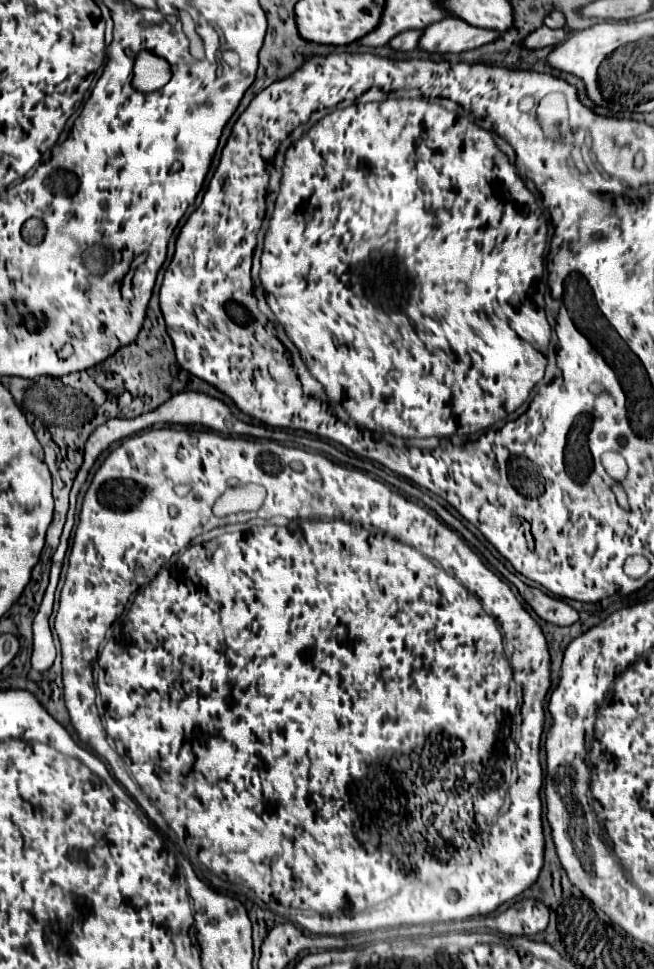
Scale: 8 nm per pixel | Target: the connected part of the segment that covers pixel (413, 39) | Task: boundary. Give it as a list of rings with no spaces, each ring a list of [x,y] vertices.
[[[403,31],[401,35],[393,37],[389,45],[397,51],[413,51],[417,49],[417,39],[421,39],[421,31]]]

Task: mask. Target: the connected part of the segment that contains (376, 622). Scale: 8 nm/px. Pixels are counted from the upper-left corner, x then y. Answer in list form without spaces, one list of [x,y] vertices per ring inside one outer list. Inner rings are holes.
[[[153,427],[153,428],[150,428],[150,429],[147,429],[147,430],[145,430],[145,431],[143,431],[143,432],[141,432],[141,433],[139,433],[139,435],[133,435],[133,437],[129,437],[129,439],[125,439],[125,441],[123,441],[123,443],[121,443],[121,445],[119,445],[119,447],[117,447],[117,449],[115,449],[115,451],[111,451],[111,453],[109,453],[109,457],[107,457],[107,459],[105,459],[105,461],[103,461],[103,465],[101,465],[101,467],[99,467],[99,469],[97,469],[97,473],[95,473],[95,477],[93,477],[93,481],[91,481],[91,485],[89,485],[89,489],[87,489],[87,493],[85,493],[85,497],[83,497],[83,507],[81,507],[81,515],[79,515],[79,525],[77,525],[77,531],[75,531],[75,539],[73,539],[73,549],[71,549],[71,555],[69,555],[69,569],[67,569],[67,577],[65,577],[65,585],[63,585],[63,591],[61,591],[61,601],[59,601],[59,611],[57,611],[57,617],[55,617],[55,629],[57,629],[57,633],[59,633],[59,639],[61,639],[61,653],[63,653],[63,693],[65,693],[65,705],[67,705],[67,711],[69,711],[69,717],[71,717],[71,723],[73,723],[73,727],[75,727],[75,731],[77,731],[77,735],[79,735],[79,739],[81,739],[81,741],[83,741],[83,743],[87,743],[87,745],[91,745],[91,749],[93,749],[93,751],[97,751],[97,755],[101,755],[101,757],[103,757],[103,759],[105,759],[105,761],[107,761],[107,763],[109,763],[109,765],[111,765],[111,771],[113,771],[113,775],[115,775],[115,779],[117,779],[117,781],[119,781],[119,783],[121,783],[121,785],[123,785],[123,787],[125,787],[125,789],[127,789],[127,791],[129,791],[129,795],[131,795],[131,797],[133,797],[133,799],[135,799],[135,801],[136,801],[136,802],[137,802],[137,803],[139,803],[139,805],[141,805],[141,807],[143,807],[143,811],[145,811],[145,814],[146,814],[146,815],[147,815],[147,817],[148,817],[148,819],[149,819],[149,820],[150,820],[150,821],[151,821],[151,822],[152,822],[152,823],[155,823],[155,826],[156,826],[156,828],[157,828],[157,829],[158,829],[158,830],[159,830],[159,831],[160,831],[160,832],[161,832],[161,833],[162,833],[162,834],[163,834],[163,835],[164,835],[164,836],[166,836],[166,837],[168,837],[168,838],[169,838],[169,839],[170,839],[170,840],[171,840],[171,841],[173,841],[173,842],[174,842],[174,844],[176,844],[176,842],[177,842],[177,844],[178,844],[178,846],[179,846],[179,847],[180,847],[180,850],[181,850],[181,852],[182,852],[182,854],[183,854],[183,855],[184,855],[184,856],[185,856],[185,857],[186,857],[186,858],[187,858],[187,849],[193,849],[193,851],[195,851],[195,853],[197,853],[197,857],[198,857],[198,858],[199,858],[199,861],[200,861],[200,859],[201,859],[201,863],[202,863],[202,864],[203,864],[203,866],[205,866],[205,868],[206,868],[206,869],[207,869],[207,870],[209,870],[209,871],[213,871],[213,873],[215,873],[215,875],[219,875],[219,877],[221,877],[221,879],[224,879],[224,880],[225,880],[225,881],[231,881],[231,885],[233,885],[233,883],[237,883],[237,885],[241,885],[241,886],[245,886],[245,887],[244,887],[244,888],[243,888],[243,892],[245,892],[245,893],[243,893],[243,894],[244,894],[244,895],[245,895],[245,897],[246,897],[246,898],[247,898],[247,899],[248,899],[248,900],[250,900],[250,901],[251,901],[251,902],[253,902],[253,903],[255,903],[255,904],[257,904],[257,905],[258,905],[258,906],[260,906],[260,907],[263,907],[263,908],[265,908],[265,909],[270,909],[270,910],[271,910],[271,911],[273,911],[273,912],[278,912],[278,913],[280,913],[280,909],[297,909],[297,911],[303,911],[303,913],[295,913],[295,915],[289,915],[289,917],[287,917],[287,919],[289,919],[289,921],[293,921],[293,923],[297,923],[297,925],[301,925],[301,927],[303,927],[303,929],[307,929],[307,931],[309,931],[309,933],[315,933],[315,935],[345,935],[345,933],[363,933],[363,931],[375,931],[375,929],[385,929],[385,927],[401,927],[401,925],[421,925],[421,923],[445,923],[445,921],[461,921],[461,919],[469,919],[469,917],[475,917],[475,915],[489,915],[489,913],[493,913],[493,911],[495,911],[495,909],[497,909],[497,907],[499,907],[499,905],[501,905],[501,903],[505,903],[505,901],[509,901],[509,899],[513,899],[513,897],[517,897],[517,895],[521,895],[521,893],[523,893],[523,891],[525,891],[525,889],[527,889],[527,887],[531,887],[531,885],[533,885],[533,883],[535,883],[535,881],[537,881],[537,877],[539,877],[539,871],[541,871],[541,867],[543,867],[543,847],[545,847],[545,841],[543,841],[543,825],[541,825],[541,799],[539,799],[539,789],[541,789],[541,785],[543,785],[543,771],[541,771],[541,765],[539,765],[539,741],[541,741],[541,731],[543,731],[543,721],[545,721],[545,711],[543,711],[543,703],[545,703],[545,695],[547,695],[547,691],[549,691],[549,685],[551,685],[551,673],[549,673],[549,671],[551,671],[551,669],[549,669],[549,665],[551,665],[551,661],[549,661],[549,651],[547,651],[547,641],[545,641],[545,635],[543,635],[543,631],[541,631],[541,627],[539,627],[539,625],[537,625],[537,621],[535,621],[535,619],[533,619],[533,617],[531,617],[531,615],[529,615],[529,613],[527,613],[527,611],[525,611],[525,607],[523,607],[523,605],[521,605],[521,603],[519,603],[519,601],[517,601],[517,597],[515,597],[515,595],[513,595],[513,591],[511,591],[511,587],[509,587],[509,585],[507,585],[507,583],[503,583],[503,581],[501,581],[501,579],[499,579],[499,577],[497,577],[497,575],[495,575],[495,573],[493,573],[493,571],[491,571],[491,569],[487,569],[487,567],[485,567],[485,563],[483,563],[483,561],[481,561],[481,559],[479,559],[479,557],[477,557],[477,555],[475,555],[475,553],[473,553],[473,551],[471,551],[471,547],[469,547],[469,545],[467,545],[467,543],[465,543],[465,539],[463,539],[463,537],[461,537],[461,535],[459,535],[459,533],[457,533],[457,531],[453,531],[453,529],[451,529],[451,527],[449,527],[449,525],[445,525],[445,523],[441,523],[441,521],[439,521],[439,519],[437,519],[437,517],[435,517],[435,515],[433,515],[433,513],[429,513],[429,511],[427,511],[427,509],[423,509],[423,507],[421,507],[421,505],[417,505],[417,503],[413,503],[413,501],[409,501],[409,499],[407,499],[407,497],[403,497],[403,495],[399,495],[399,493],[395,493],[395,491],[391,491],[391,489],[389,489],[389,487],[387,487],[387,485],[383,485],[383,483],[381,483],[381,481],[377,481],[377,479],[373,479],[373,477],[369,477],[369,475],[367,475],[367,473],[361,473],[361,471],[357,471],[357,469],[355,469],[355,468],[351,468],[351,467],[348,467],[348,466],[346,466],[346,465],[337,465],[337,463],[333,463],[333,461],[332,461],[332,460],[330,460],[330,459],[327,459],[327,457],[325,457],[325,456],[324,456],[324,455],[322,455],[322,454],[320,454],[320,453],[309,453],[309,451],[303,451],[303,449],[297,449],[297,447],[285,447],[285,445],[281,445],[281,443],[277,443],[277,441],[263,441],[263,439],[261,439],[261,441],[253,441],[253,439],[243,439],[243,437],[225,437],[225,435],[219,435],[219,433],[213,433],[213,431],[188,431],[188,430],[186,430],[186,429],[175,429],[175,428],[172,428],[172,427],[164,427],[164,428],[163,428],[163,427],[161,427],[161,428],[157,428],[157,427]],[[231,481],[233,481],[233,483],[237,483],[237,485],[247,485],[247,483],[257,483],[257,485],[263,485],[263,487],[265,487],[265,489],[267,489],[267,499],[265,499],[265,503],[263,503],[263,507],[261,507],[261,509],[259,509],[259,511],[257,511],[257,513],[253,513],[253,515],[255,515],[255,517],[263,517],[263,519],[271,519],[271,517],[275,517],[275,515],[284,515],[284,516],[285,516],[285,517],[286,517],[286,518],[287,518],[287,519],[289,519],[289,523],[287,523],[287,527],[277,527],[277,525],[273,525],[273,527],[271,527],[271,525],[267,525],[267,527],[251,527],[251,531],[243,531],[243,533],[237,533],[237,532],[236,532],[236,533],[235,533],[235,532],[231,532],[231,533],[225,533],[225,532],[228,532],[228,531],[229,531],[229,528],[213,528],[213,529],[212,529],[212,530],[211,530],[211,527],[209,527],[209,525],[212,525],[212,520],[215,520],[215,519],[214,519],[214,518],[216,518],[216,516],[215,516],[215,515],[214,515],[214,514],[213,514],[213,512],[212,512],[212,509],[211,509],[211,507],[213,507],[213,503],[215,503],[215,501],[217,501],[217,499],[219,499],[219,497],[221,497],[221,495],[223,495],[223,493],[225,493],[225,489],[227,489],[227,487],[231,487]],[[185,483],[187,483],[187,485],[191,485],[191,491],[189,491],[189,493],[187,493],[187,495],[185,495],[185,497],[177,497],[177,493],[175,493],[175,491],[173,491],[173,489],[175,489],[175,485],[185,485]],[[171,507],[175,507],[175,509],[177,509],[177,515],[175,515],[175,517],[173,517],[173,515],[171,515],[171,513],[169,513],[169,509],[171,509]],[[131,593],[135,593],[135,599],[133,599],[133,605],[131,605],[131,609],[129,609],[129,613],[127,613],[127,617],[125,617],[125,619],[123,619],[123,625],[121,625],[121,629],[113,629],[113,627],[111,627],[111,623],[113,623],[113,621],[115,621],[115,619],[117,619],[117,617],[119,617],[119,615],[121,615],[121,613],[123,613],[123,611],[125,611],[125,605],[127,605],[127,601],[129,601],[129,597],[131,597]],[[105,633],[107,633],[107,641],[105,641],[105,645],[103,645],[103,649],[101,649],[101,653],[99,653],[99,643],[101,643],[101,641],[103,641],[103,637],[105,637]],[[96,659],[97,659],[97,663],[99,663],[99,667],[101,667],[101,669],[99,669],[99,679],[97,679],[97,689],[99,689],[99,693],[101,693],[101,699],[103,699],[103,703],[105,703],[105,729],[107,729],[107,733],[105,733],[105,729],[104,729],[104,725],[103,725],[103,720],[102,720],[102,718],[101,718],[101,717],[99,717],[99,711],[98,711],[98,709],[97,709],[97,707],[96,707],[96,704],[95,704],[95,698],[96,698],[96,696],[97,696],[97,693],[96,693],[96,688],[95,688],[95,685],[94,685],[94,681],[93,681],[93,661],[95,661],[95,660],[96,660]],[[511,661],[513,661],[513,663],[515,663],[515,665],[517,665],[517,667],[521,667],[521,687],[523,687],[523,705],[521,705],[521,709],[523,709],[523,721],[521,721],[521,739],[519,739],[519,745],[517,745],[517,741],[515,741],[515,729],[513,729],[513,727],[515,727],[515,715],[517,715],[517,711],[515,711],[515,709],[517,709],[517,697],[515,697],[515,681],[513,681],[513,671],[511,671]],[[513,761],[517,761],[517,783],[513,783],[513,787],[509,787],[509,801],[511,801],[511,805],[509,805],[509,809],[505,809],[505,811],[503,811],[503,813],[501,813],[501,805],[503,805],[503,803],[501,803],[501,793],[505,793],[505,771],[501,771],[501,765],[499,765],[499,763],[513,763]]]

